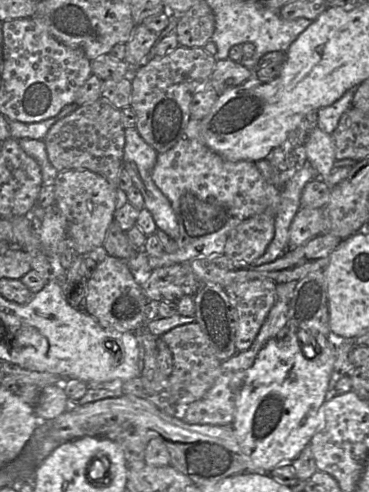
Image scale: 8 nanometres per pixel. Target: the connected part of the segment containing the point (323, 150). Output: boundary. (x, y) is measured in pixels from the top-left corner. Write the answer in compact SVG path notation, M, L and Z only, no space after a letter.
M319 127L312 130L305 144L308 163L319 176L326 176L334 168L335 143L331 134L325 133Z

